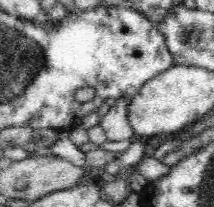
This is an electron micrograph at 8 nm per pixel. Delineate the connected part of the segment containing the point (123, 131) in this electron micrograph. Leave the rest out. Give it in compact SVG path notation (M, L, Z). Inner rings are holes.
M128 96L115 100L116 104L110 107L108 114L102 116L99 120L107 140L120 142L121 140L135 139L134 131L128 123L129 104L132 100Z

